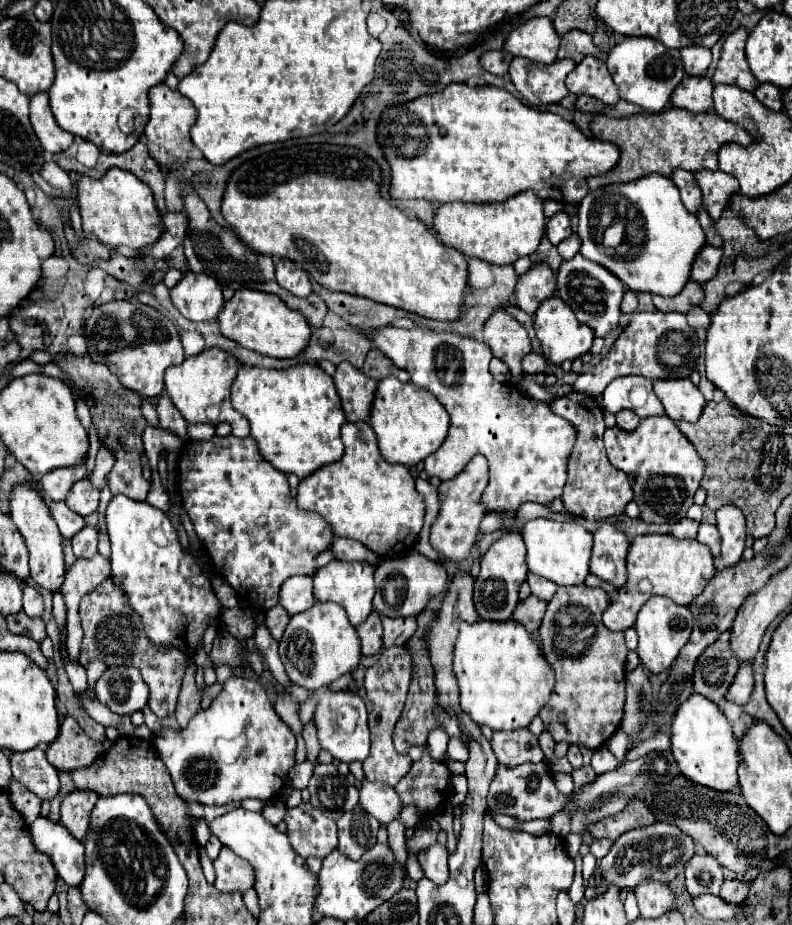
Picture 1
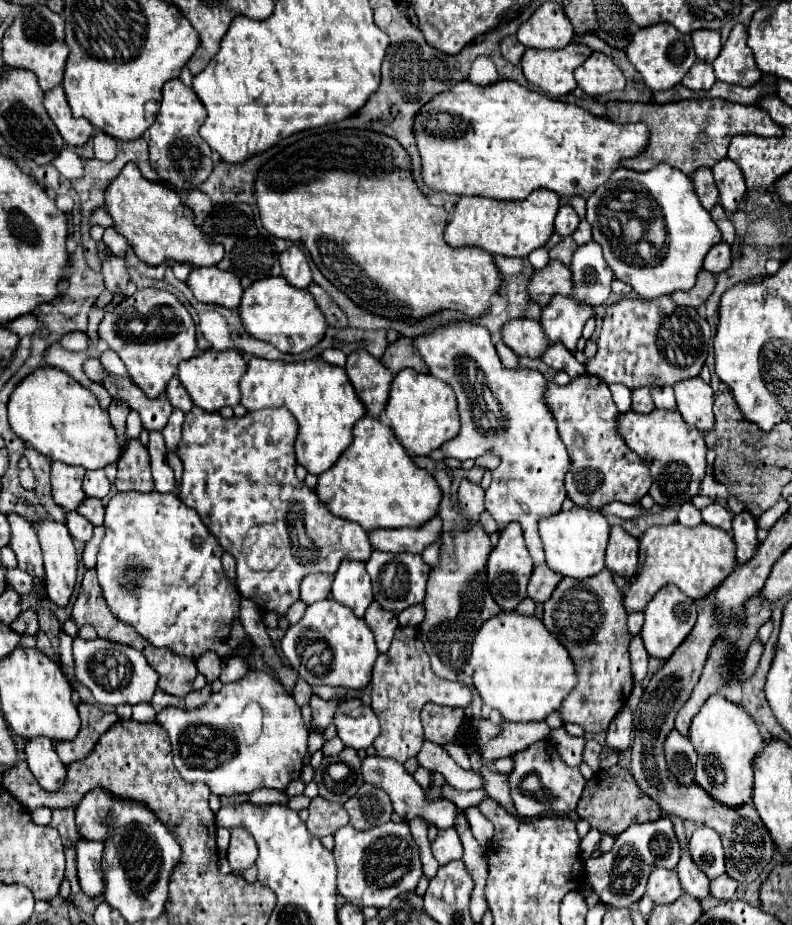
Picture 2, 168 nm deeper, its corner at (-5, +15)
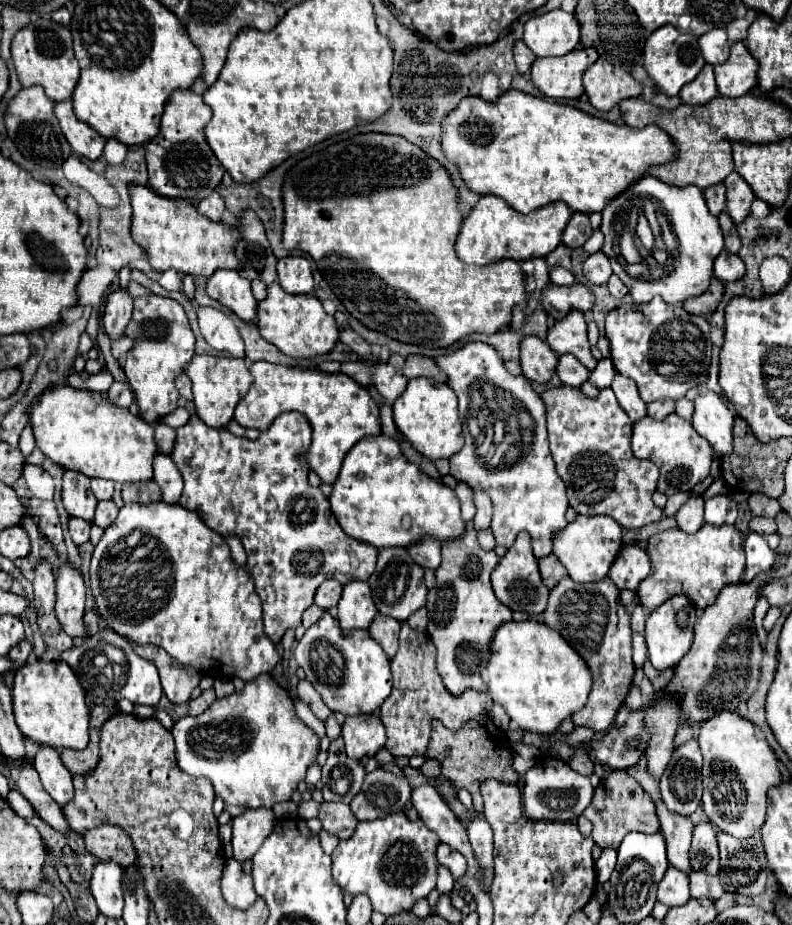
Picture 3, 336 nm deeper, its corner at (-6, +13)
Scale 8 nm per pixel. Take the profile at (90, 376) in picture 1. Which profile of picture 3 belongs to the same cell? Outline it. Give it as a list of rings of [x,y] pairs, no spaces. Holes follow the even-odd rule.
[[[149,480],[149,482],[133,482],[133,484],[123,484],[123,500],[125,502],[153,502],[161,500],[161,490],[159,484]]]

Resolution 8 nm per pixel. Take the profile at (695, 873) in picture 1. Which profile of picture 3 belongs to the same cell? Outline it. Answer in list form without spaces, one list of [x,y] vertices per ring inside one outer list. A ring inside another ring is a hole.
[[[701,822],[693,830],[691,866],[705,874],[719,874],[719,848],[715,840],[715,828],[711,822]]]

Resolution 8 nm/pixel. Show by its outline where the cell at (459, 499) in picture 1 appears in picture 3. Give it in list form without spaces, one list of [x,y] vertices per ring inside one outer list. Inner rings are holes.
[[[473,490],[473,502],[475,502],[475,518],[473,518],[473,526],[475,530],[483,530],[491,526],[491,514],[493,514],[493,504],[491,498],[485,490]]]

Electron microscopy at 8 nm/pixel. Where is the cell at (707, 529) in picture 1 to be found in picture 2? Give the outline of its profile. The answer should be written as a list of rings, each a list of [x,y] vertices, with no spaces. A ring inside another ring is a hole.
[[[714,502],[714,504],[706,506],[706,508],[702,508],[702,518],[704,518],[706,524],[718,526],[718,528],[722,528],[726,532],[730,532],[730,528],[732,528],[732,514],[720,502]]]

